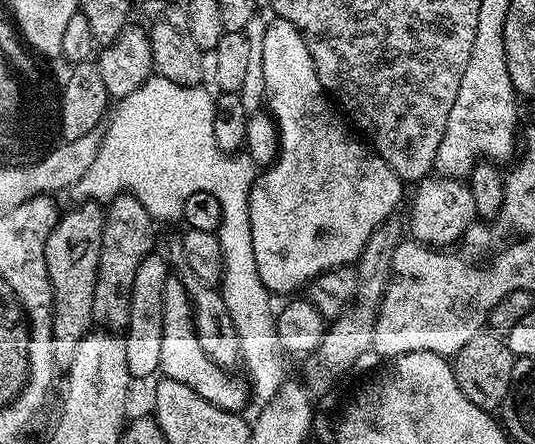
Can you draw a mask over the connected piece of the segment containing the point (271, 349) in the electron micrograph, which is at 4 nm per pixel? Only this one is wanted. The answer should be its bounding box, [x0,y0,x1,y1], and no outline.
[78,74,286,405]

